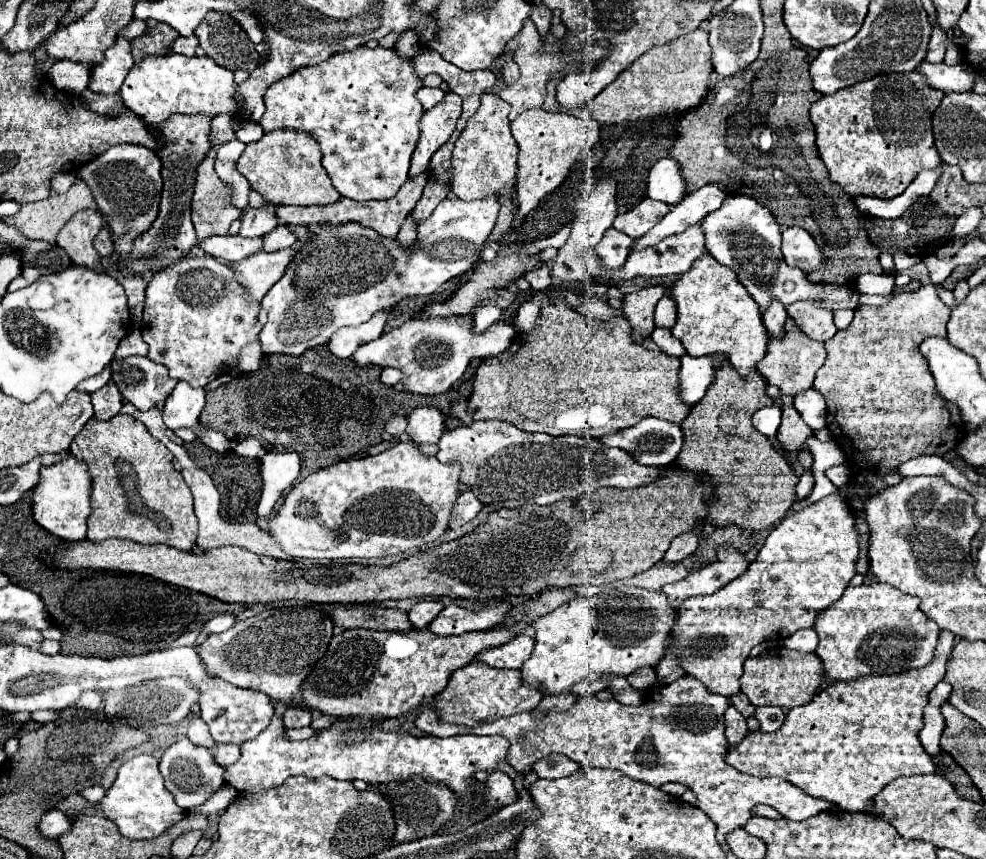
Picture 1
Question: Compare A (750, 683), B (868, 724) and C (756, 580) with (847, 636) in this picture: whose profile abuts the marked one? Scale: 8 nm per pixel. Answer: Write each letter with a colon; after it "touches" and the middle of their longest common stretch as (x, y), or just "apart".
A: touches (821, 664)
B: touches (898, 672)
C: touches (829, 605)

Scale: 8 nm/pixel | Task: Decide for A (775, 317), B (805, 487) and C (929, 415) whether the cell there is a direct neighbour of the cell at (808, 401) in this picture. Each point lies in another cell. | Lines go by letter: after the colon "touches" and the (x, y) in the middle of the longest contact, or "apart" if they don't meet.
A: apart
B: apart
C: touches (824, 401)

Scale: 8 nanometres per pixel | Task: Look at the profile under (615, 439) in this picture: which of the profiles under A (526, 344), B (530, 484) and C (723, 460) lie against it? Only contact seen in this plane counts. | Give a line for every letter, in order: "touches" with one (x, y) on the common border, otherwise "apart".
A: touches (639, 421)
B: touches (628, 453)
C: touches (683, 441)

